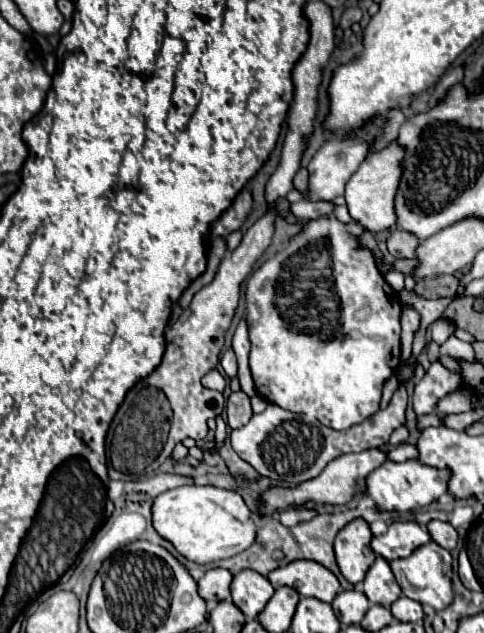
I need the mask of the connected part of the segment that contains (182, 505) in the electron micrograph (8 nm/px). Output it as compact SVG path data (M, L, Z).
M184 485L158 495L152 507L152 523L186 559L200 565L234 557L256 539L256 523L242 495L220 487Z

